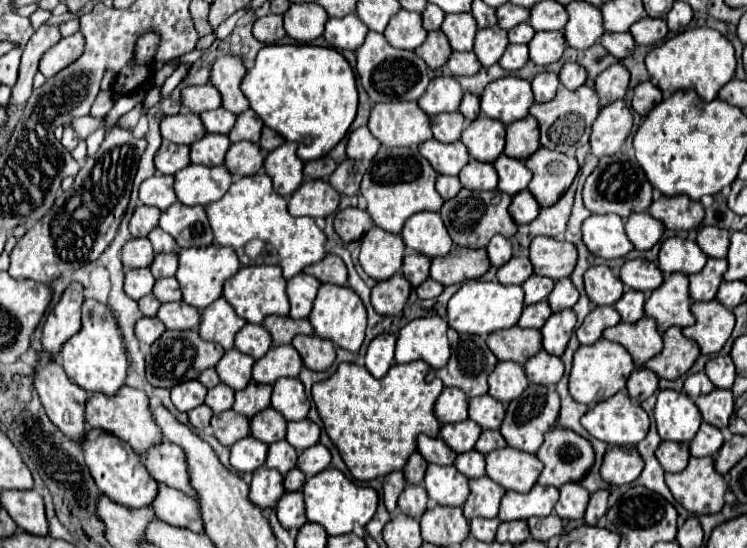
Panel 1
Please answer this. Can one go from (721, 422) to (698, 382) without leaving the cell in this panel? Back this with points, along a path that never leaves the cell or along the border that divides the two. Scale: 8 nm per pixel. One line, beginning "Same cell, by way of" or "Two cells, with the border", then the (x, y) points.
Two cells, with the border (695, 401), (701, 395), (708, 395), (711, 391), (713, 391), (713, 389), (716, 388)

